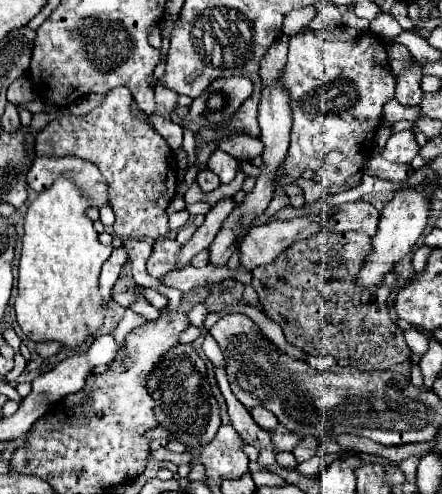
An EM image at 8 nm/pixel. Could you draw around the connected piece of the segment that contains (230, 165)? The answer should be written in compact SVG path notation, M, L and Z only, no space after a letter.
M216 150L208 160L208 168L220 178L222 184L228 184L234 180L234 176L238 172L238 160L222 150Z

